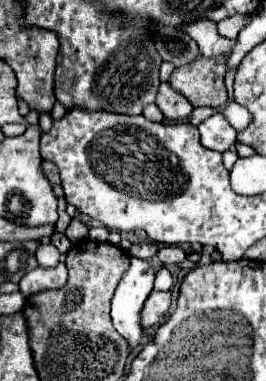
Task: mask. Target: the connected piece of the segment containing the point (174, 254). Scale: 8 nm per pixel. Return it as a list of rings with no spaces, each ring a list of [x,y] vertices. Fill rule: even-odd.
[[[166,246],[166,248],[158,250],[158,258],[160,258],[160,262],[164,266],[178,264],[178,262],[182,262],[186,258],[186,252],[182,248],[178,248],[178,246]]]

